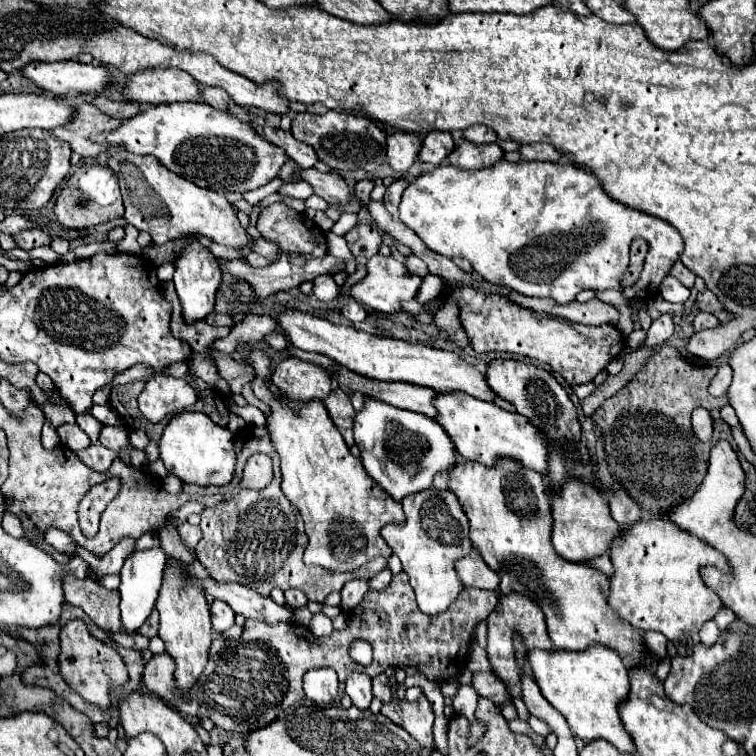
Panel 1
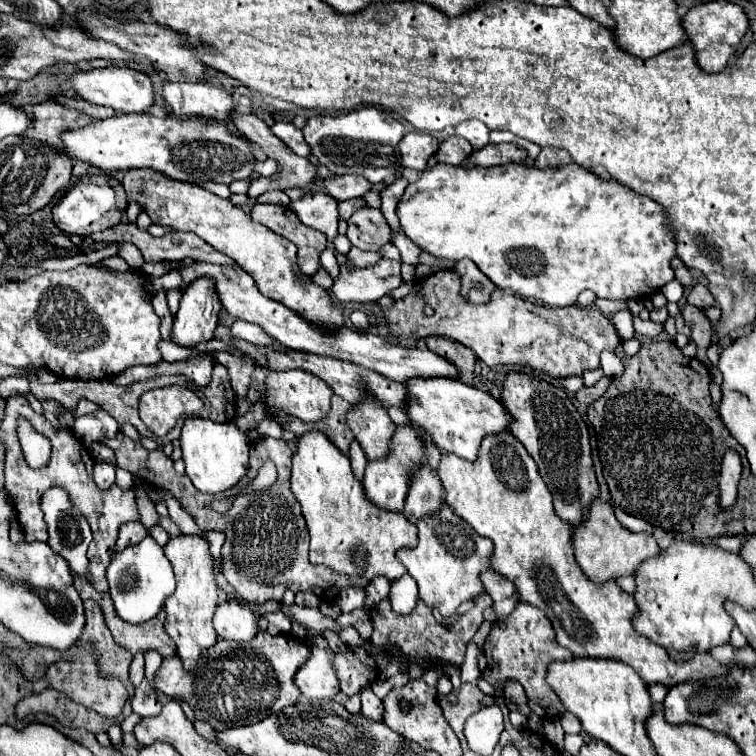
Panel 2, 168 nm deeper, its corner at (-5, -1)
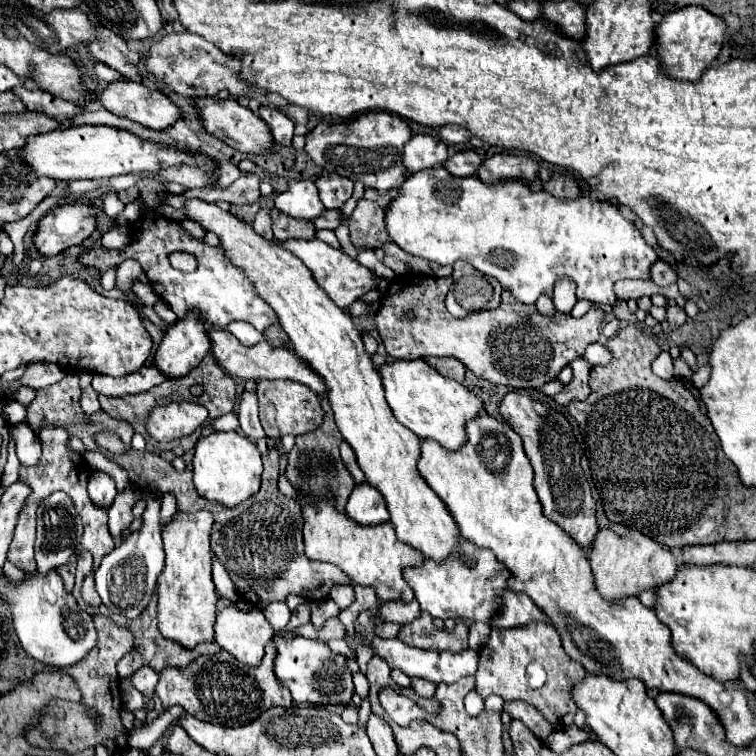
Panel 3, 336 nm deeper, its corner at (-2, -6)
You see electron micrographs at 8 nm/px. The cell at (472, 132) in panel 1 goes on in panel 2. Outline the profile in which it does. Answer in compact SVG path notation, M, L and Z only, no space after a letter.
M463 121L463 125L455 127L455 135L467 139L473 149L485 147L489 143L489 129L481 121Z

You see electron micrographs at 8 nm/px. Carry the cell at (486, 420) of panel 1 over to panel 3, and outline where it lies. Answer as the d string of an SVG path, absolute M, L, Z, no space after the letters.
M396 360L376 368L384 390L386 402L392 408L396 420L410 428L418 438L432 438L448 450L458 450L466 442L464 422L484 412L484 404L460 382L444 378L426 360Z

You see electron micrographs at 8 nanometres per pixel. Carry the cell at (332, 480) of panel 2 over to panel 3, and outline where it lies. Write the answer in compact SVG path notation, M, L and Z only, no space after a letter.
M302 494L304 498L312 498L316 502L314 506L306 504L302 506L302 518L304 518L304 546L306 556L310 560L330 562L340 566L356 584L370 586L376 590L376 596L382 602L412 602L414 592L402 578L404 568L414 568L424 564L424 556L410 548L408 544L400 542L396 538L392 522L376 524L376 526L356 526L346 514L336 514L336 508L328 498L316 498L310 494Z

